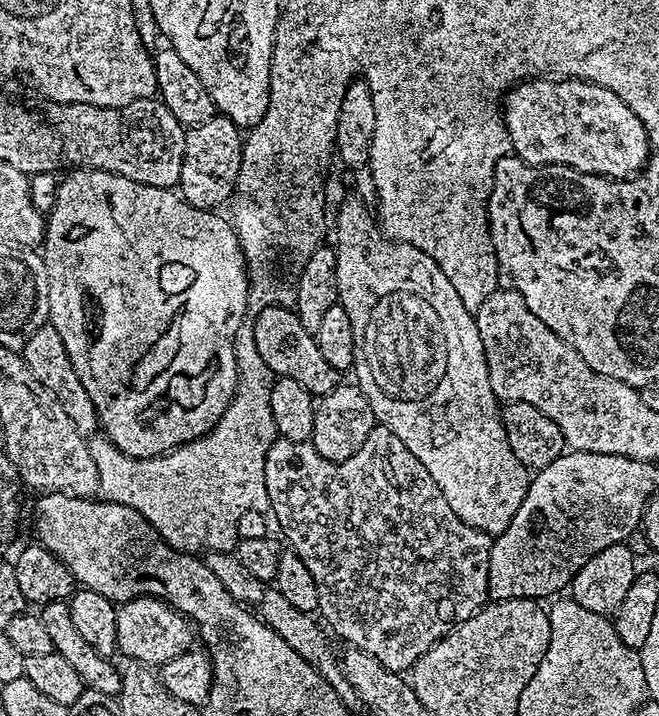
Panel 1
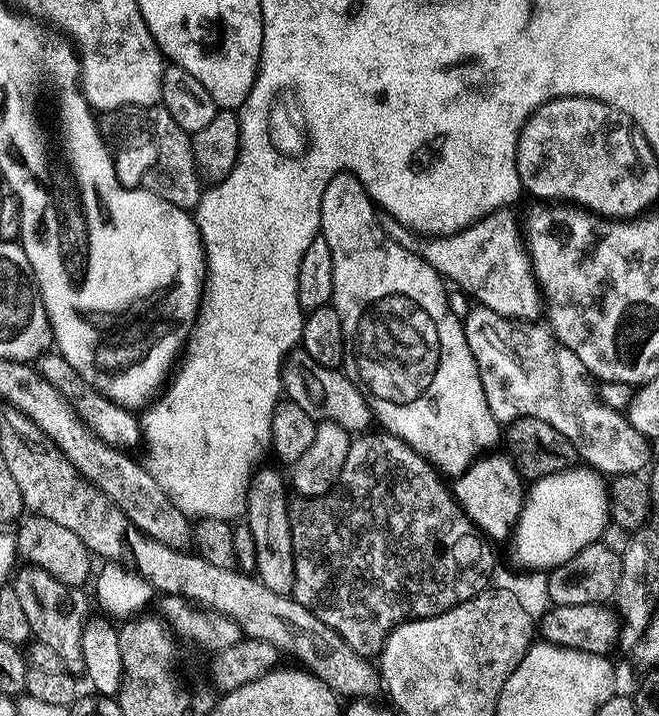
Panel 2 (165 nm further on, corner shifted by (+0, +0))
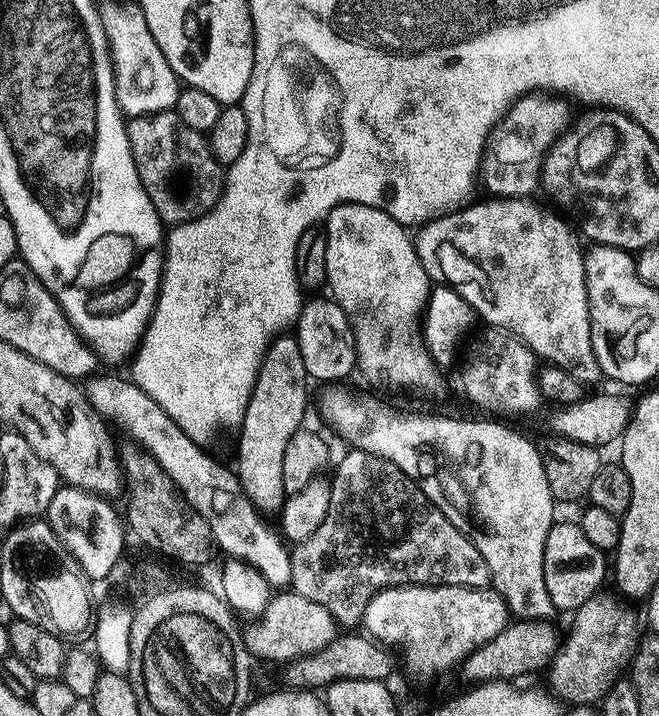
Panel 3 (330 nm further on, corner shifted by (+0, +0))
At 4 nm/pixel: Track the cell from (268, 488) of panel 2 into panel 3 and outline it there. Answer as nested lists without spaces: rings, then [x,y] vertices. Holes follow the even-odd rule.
[[[295,335],[277,336],[260,364],[250,402],[246,406],[244,423],[239,425],[240,441],[236,444],[234,463],[236,479],[240,481],[245,499],[260,514],[276,514],[284,507],[286,493],[282,478],[282,454],[285,453],[286,442],[305,423],[304,411],[310,408],[304,380],[306,373]]]

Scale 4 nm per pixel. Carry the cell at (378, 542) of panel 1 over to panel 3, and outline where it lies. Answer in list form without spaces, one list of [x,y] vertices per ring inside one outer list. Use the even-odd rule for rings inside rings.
[[[348,450],[336,473],[331,473],[330,510],[322,526],[290,552],[291,591],[330,613],[341,629],[352,630],[364,618],[364,611],[383,588],[435,586],[449,584],[459,588],[488,588],[490,577],[484,559],[468,541],[422,494],[422,490],[394,462],[373,452]]]

